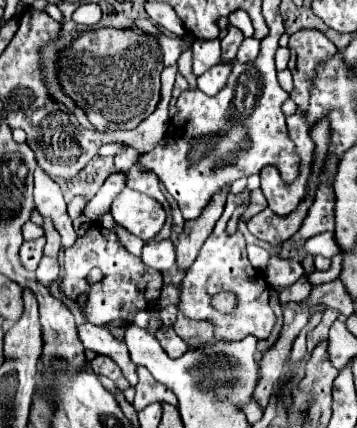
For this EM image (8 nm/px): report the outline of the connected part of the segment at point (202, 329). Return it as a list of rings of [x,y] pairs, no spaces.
[[[178,314],[178,320],[174,322],[174,332],[188,344],[190,350],[202,348],[204,344],[212,342],[214,336],[214,326],[208,322],[194,322],[184,318],[182,314]]]

